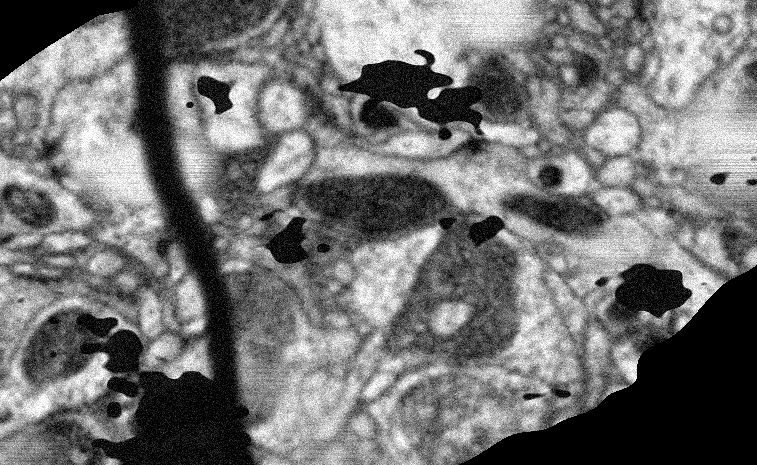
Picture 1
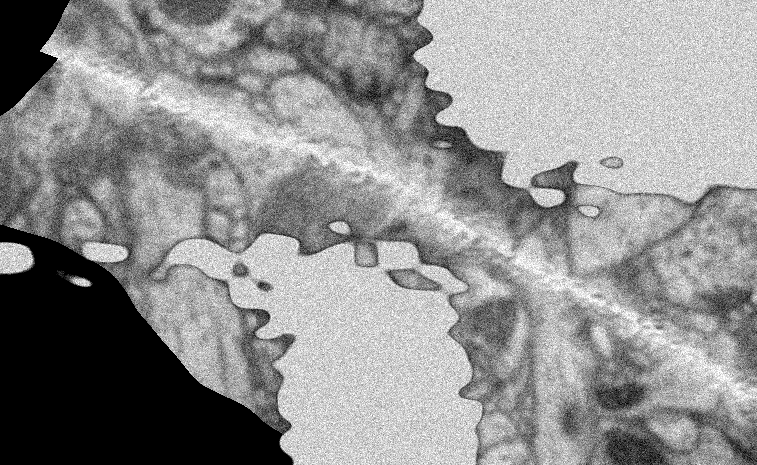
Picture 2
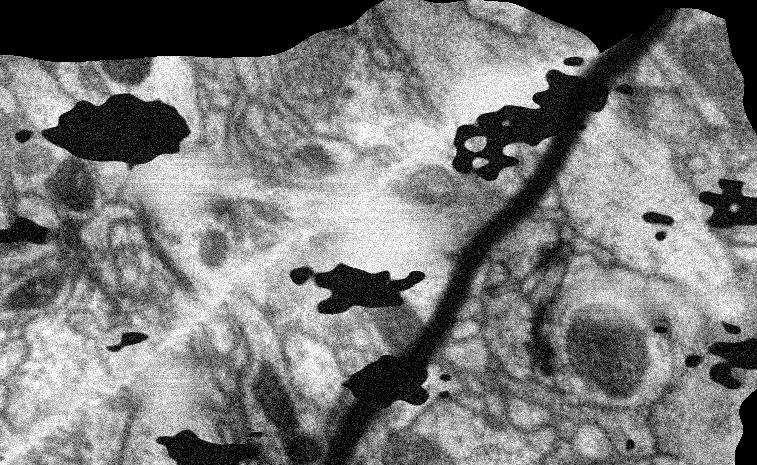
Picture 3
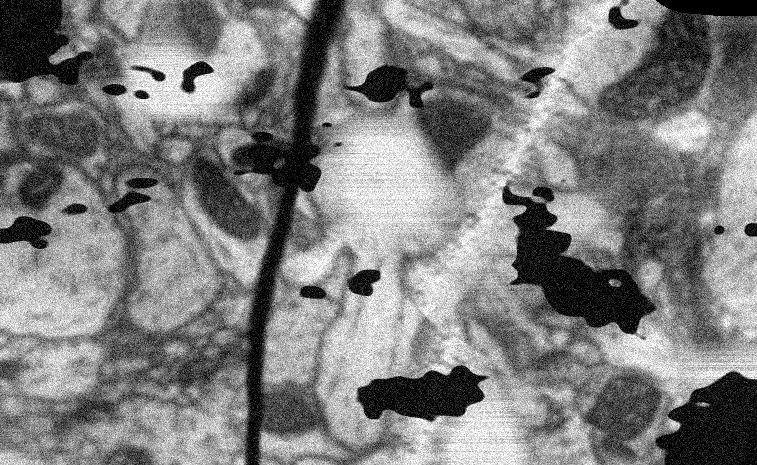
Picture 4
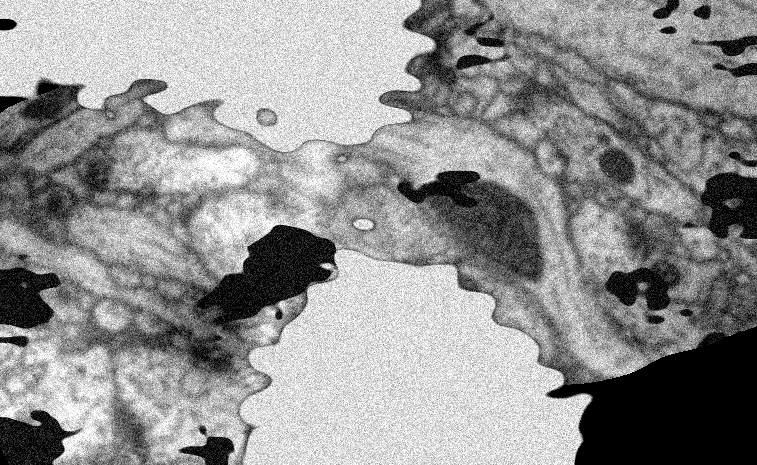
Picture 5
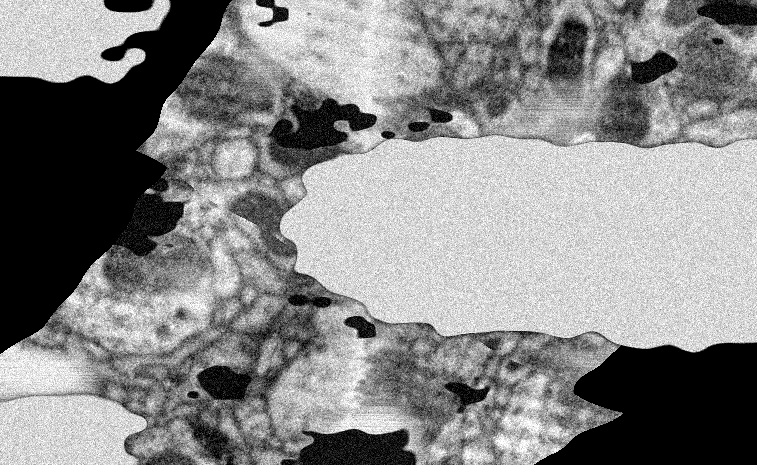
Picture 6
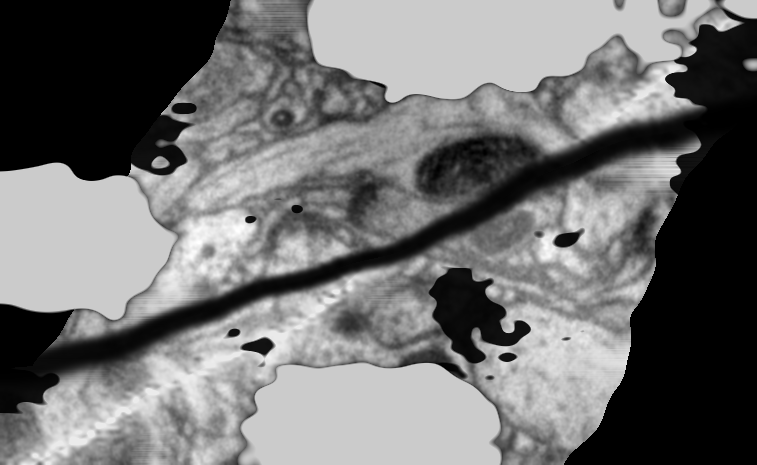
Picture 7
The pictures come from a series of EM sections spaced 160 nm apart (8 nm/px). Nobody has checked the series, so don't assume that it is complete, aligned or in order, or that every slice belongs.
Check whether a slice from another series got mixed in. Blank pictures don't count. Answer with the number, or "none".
4

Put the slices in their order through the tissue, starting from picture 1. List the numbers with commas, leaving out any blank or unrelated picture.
1, 2, 6, 3, 7, 5

